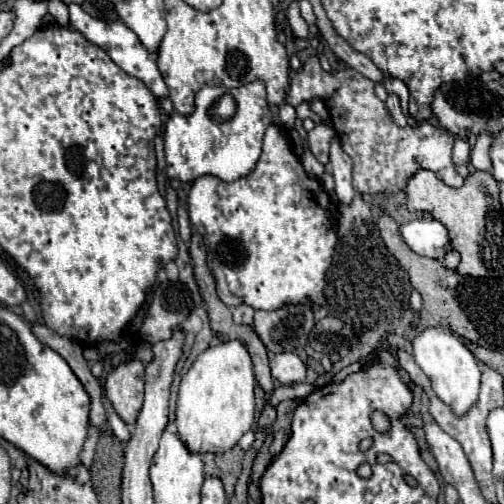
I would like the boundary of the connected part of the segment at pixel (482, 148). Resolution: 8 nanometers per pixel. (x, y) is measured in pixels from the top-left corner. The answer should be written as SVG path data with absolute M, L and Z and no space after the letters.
M481 133L471 149L471 165L479 171L491 171L491 159L489 159L489 145L491 145L491 135Z

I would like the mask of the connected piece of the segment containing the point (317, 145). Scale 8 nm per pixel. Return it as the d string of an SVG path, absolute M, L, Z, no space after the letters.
M327 123L315 125L313 131L309 131L309 147L313 151L313 155L325 165L329 161L329 145L335 139L335 129Z

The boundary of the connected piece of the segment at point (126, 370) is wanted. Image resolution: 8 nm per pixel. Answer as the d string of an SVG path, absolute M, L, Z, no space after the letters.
M137 359L119 365L105 381L105 395L127 425L137 421L137 415L143 407L143 383L145 367Z

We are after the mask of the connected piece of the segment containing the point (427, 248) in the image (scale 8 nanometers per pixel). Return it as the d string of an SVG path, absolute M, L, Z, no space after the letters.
M411 219L401 225L401 235L411 251L423 257L443 259L451 249L447 229L437 219Z

